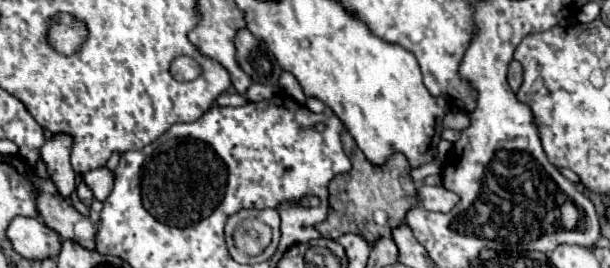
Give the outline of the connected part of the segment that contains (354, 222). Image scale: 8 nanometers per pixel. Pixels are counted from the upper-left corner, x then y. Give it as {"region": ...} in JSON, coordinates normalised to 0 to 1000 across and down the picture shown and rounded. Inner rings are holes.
{"region":[[[561,489],[561,541],[564,563],[574,571],[577,631],[574,646],[551,653],[541,675],[541,787],[538,817],[521,840],[521,862],[528,869],[528,884],[538,892],[551,892],[564,869],[584,869],[593,877],[593,892],[600,892],[610,922],[620,892],[643,884],[643,854],[652,847],[652,832],[666,840],[666,787],[672,787],[672,772],[682,765],[685,705],[672,660],[672,616],[662,578],[649,571],[643,593],[636,593],[633,616],[616,623],[607,616],[607,601],[587,556],[577,504],[567,489]]]}

